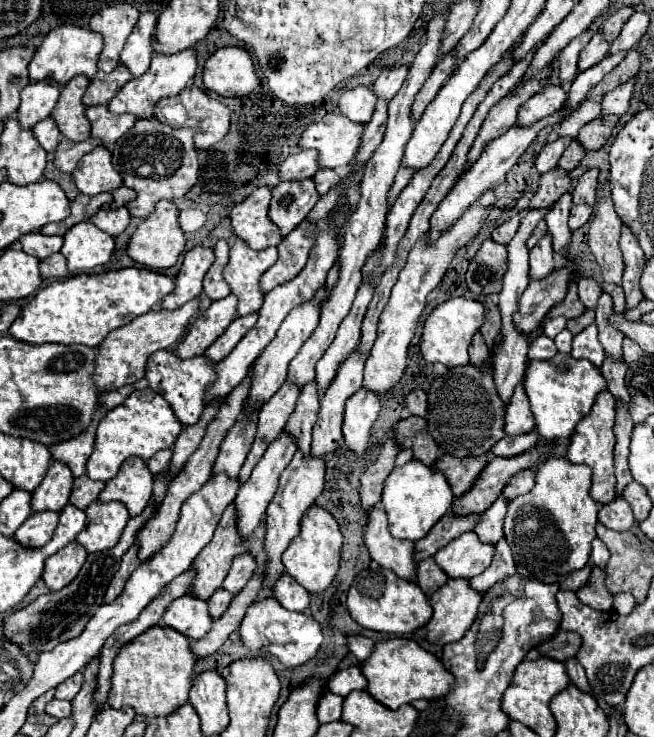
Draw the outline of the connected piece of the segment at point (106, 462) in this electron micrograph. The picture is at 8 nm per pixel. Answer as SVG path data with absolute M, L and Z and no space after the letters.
M146 388L146 390L134 390L120 406L116 406L114 410L110 410L96 432L96 442L94 442L94 450L88 458L88 478L94 480L110 480L118 474L120 464L128 458L128 456L140 456L142 460L152 458L158 450L164 448L172 448L174 446L174 438L178 438L178 434L182 432L182 424L178 422L178 418L174 416L170 404L166 404L166 400Z

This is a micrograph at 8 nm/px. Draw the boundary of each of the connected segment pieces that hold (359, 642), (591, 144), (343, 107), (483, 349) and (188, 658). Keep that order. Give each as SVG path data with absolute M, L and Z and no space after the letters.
M348 636L348 650L362 662L360 664L362 676L368 682L366 692L390 710L396 710L398 706L420 698L424 700L442 698L448 694L450 682L454 682L450 672L444 670L442 662L434 654L426 652L414 640L408 638L390 638L390 640L376 642L374 646L374 640L366 636Z
M610 116L610 118L596 118L596 120L588 122L588 124L578 132L576 140L582 144L582 148L584 148L586 152L590 152L590 150L600 150L600 148L606 144L606 140L608 140L608 136L610 136L610 132L612 132L612 122L614 122L614 120L616 120L616 118Z
M356 86L342 94L342 98L338 102L338 110L348 120L352 120L356 124L366 124L372 118L376 100L378 98L374 98L374 94L370 94L370 86Z
M476 332L472 336L472 344L470 344L470 364L486 364L490 358L490 350L482 338L480 332Z
M156 624L144 634L124 644L122 650L118 652L112 666L114 668L110 676L112 688L106 702L112 708L132 706L136 714L146 718L168 716L178 706L188 702L194 664L196 664L196 658L190 654L188 638L164 624Z

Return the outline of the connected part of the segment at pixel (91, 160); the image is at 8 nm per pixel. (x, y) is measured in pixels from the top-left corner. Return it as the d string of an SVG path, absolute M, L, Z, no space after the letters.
M96 146L88 152L72 172L76 188L82 194L94 196L100 192L112 192L122 186L120 174L112 166L112 154L104 146Z

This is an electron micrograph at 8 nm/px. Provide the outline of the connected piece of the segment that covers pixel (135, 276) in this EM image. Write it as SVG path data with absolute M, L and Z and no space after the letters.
M124 268L104 274L74 274L66 280L56 280L42 288L14 320L8 334L26 344L84 344L96 348L108 332L126 326L136 316L158 306L160 298L174 290L174 280L146 270Z

